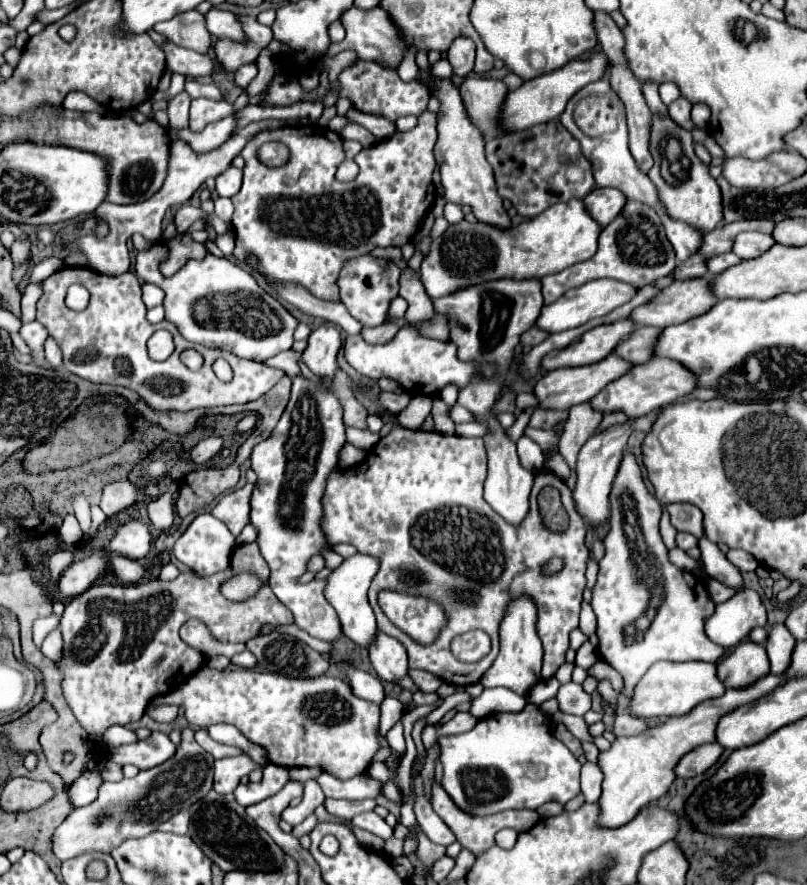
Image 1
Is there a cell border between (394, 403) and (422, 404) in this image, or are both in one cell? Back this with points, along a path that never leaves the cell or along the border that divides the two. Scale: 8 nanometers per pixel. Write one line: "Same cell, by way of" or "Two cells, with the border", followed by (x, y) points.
Two cells, with the border (398, 415), (408, 406), (408, 403), (410, 402), (410, 399), (412, 399), (412, 397)

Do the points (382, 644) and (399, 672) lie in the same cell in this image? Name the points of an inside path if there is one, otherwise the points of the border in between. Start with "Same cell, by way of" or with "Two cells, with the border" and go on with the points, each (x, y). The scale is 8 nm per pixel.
Same cell, by way of (392, 659)

